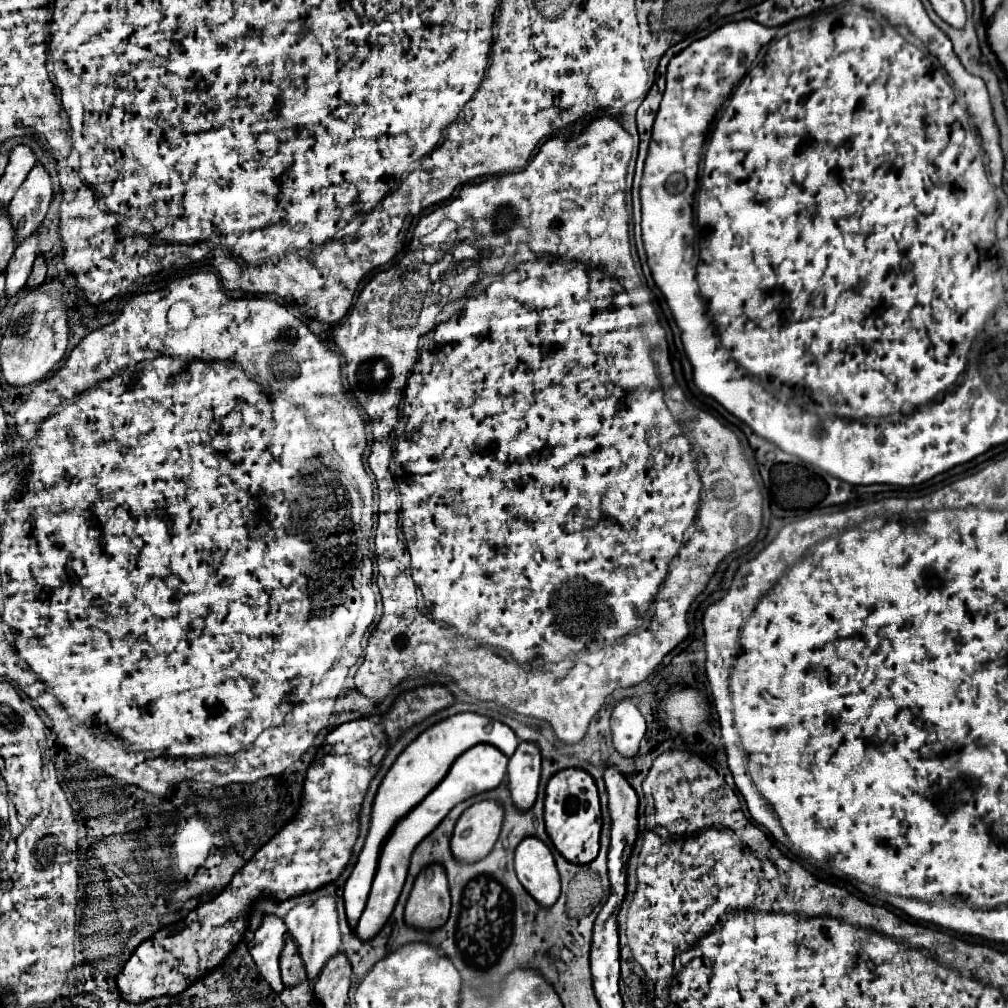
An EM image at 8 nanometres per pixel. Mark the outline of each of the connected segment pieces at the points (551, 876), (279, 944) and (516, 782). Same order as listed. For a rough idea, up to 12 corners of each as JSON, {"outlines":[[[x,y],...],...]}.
{"outlines":[[[539,837],[515,849],[515,873],[543,907],[557,901],[555,859]],[[265,915],[247,943],[259,973],[277,993],[283,989],[279,955],[285,923]],[[523,741],[509,759],[507,781],[515,807],[535,803],[541,751]]]}

